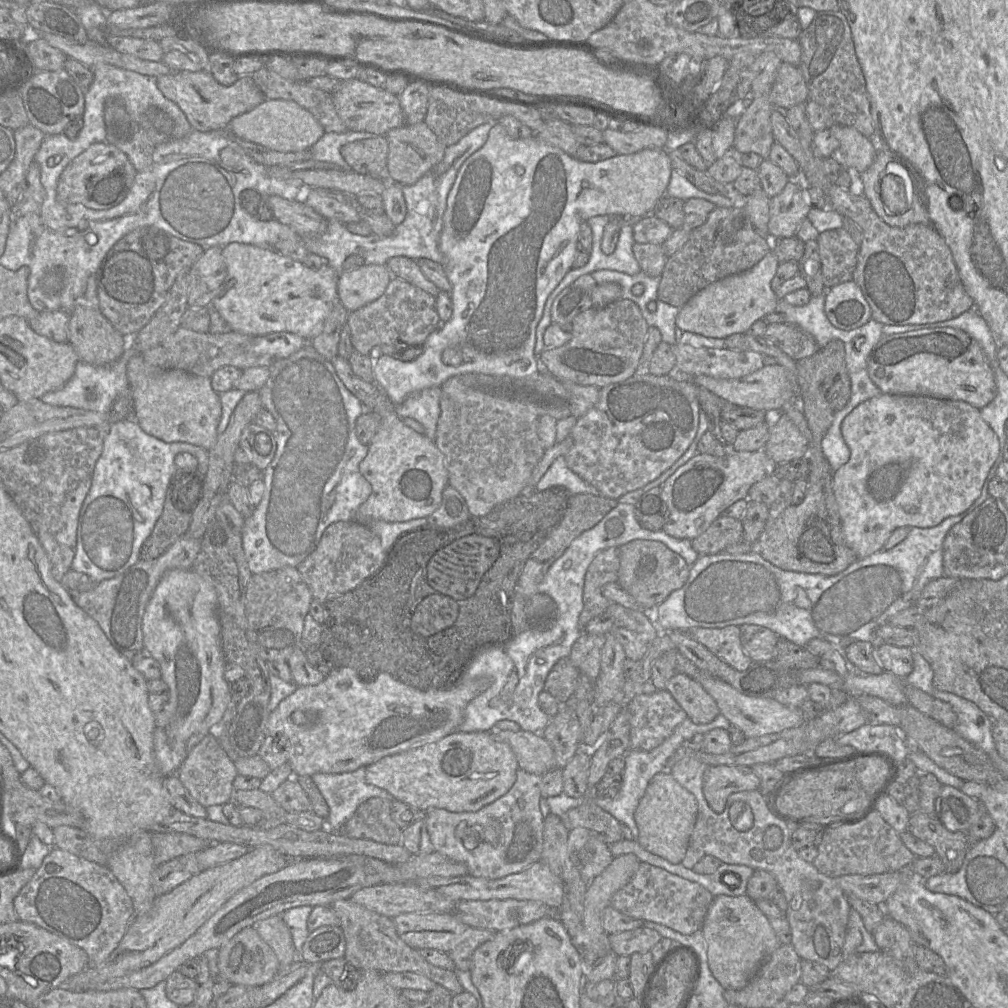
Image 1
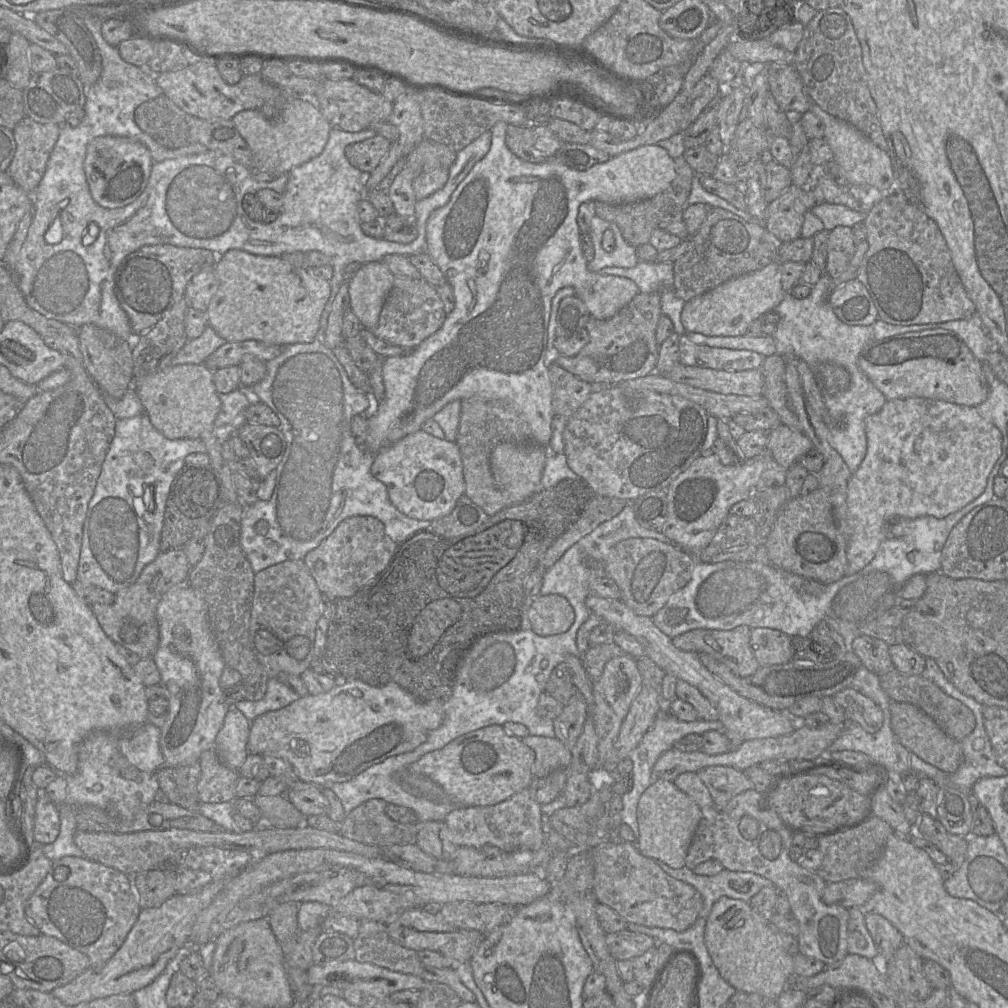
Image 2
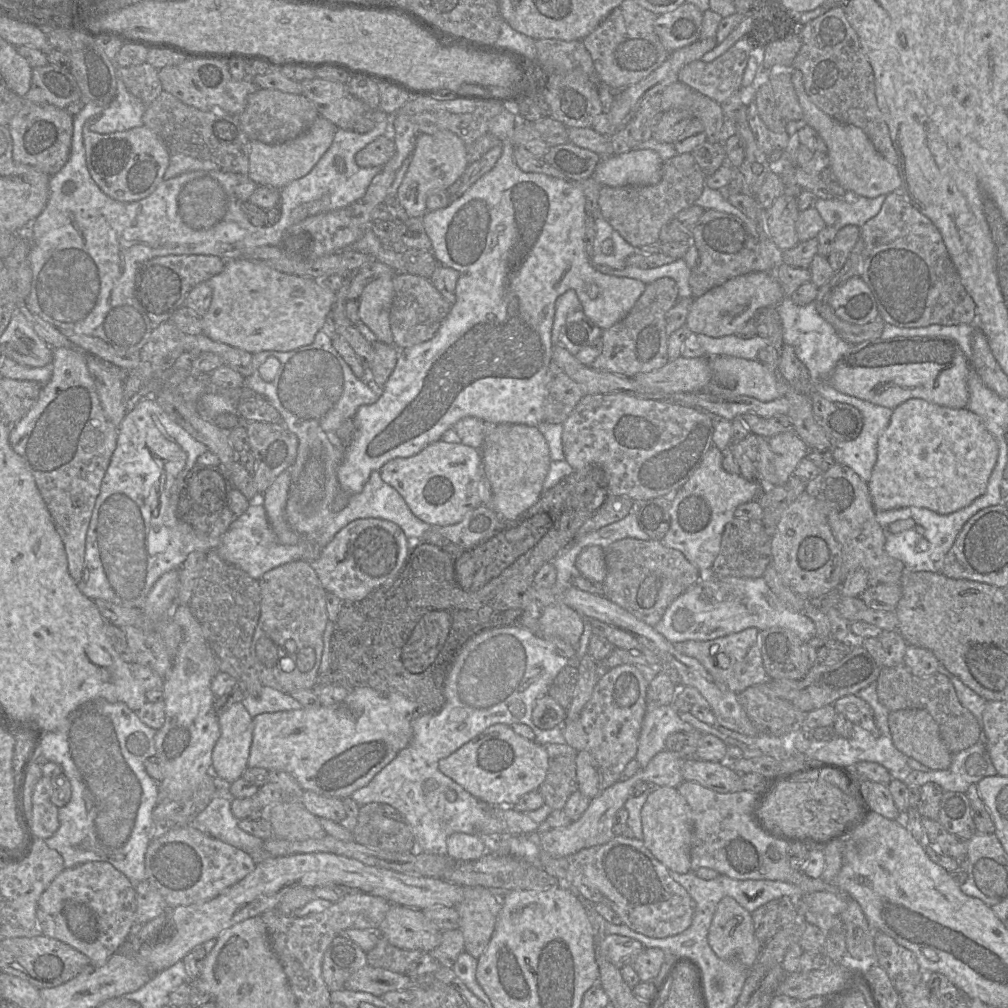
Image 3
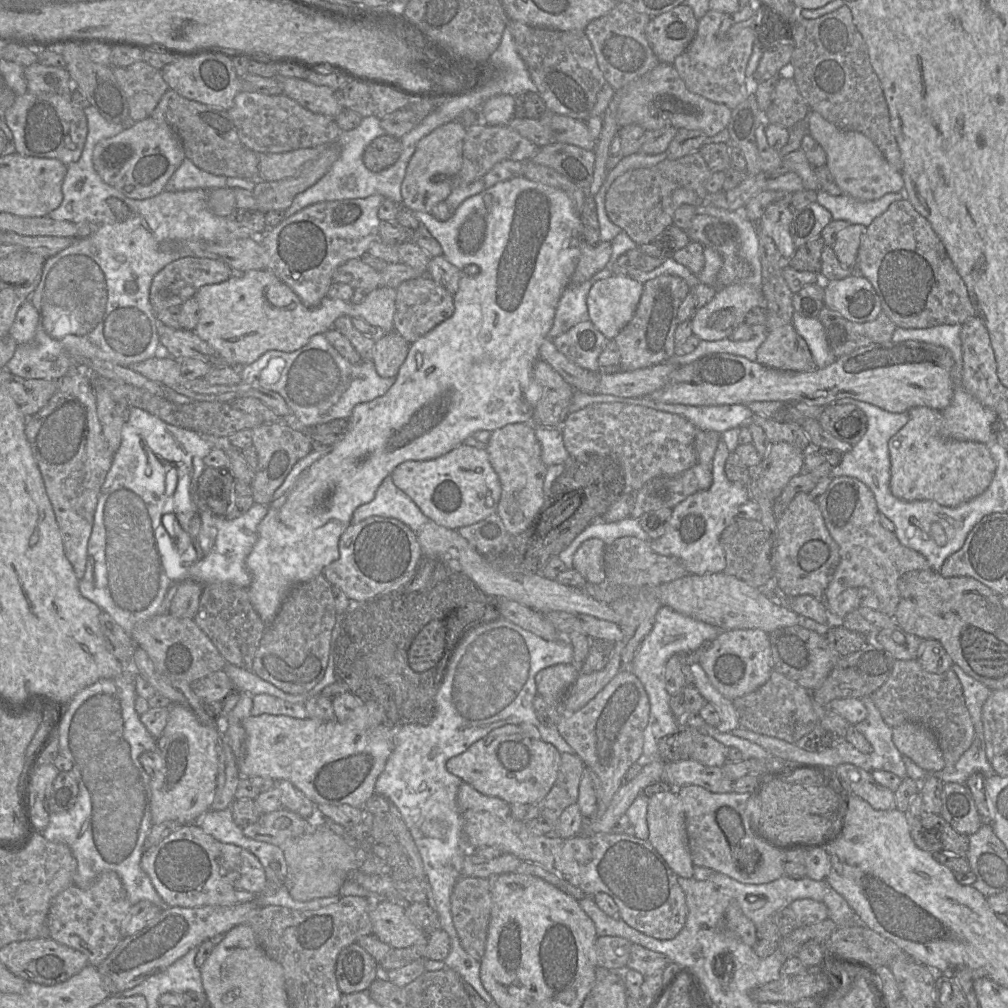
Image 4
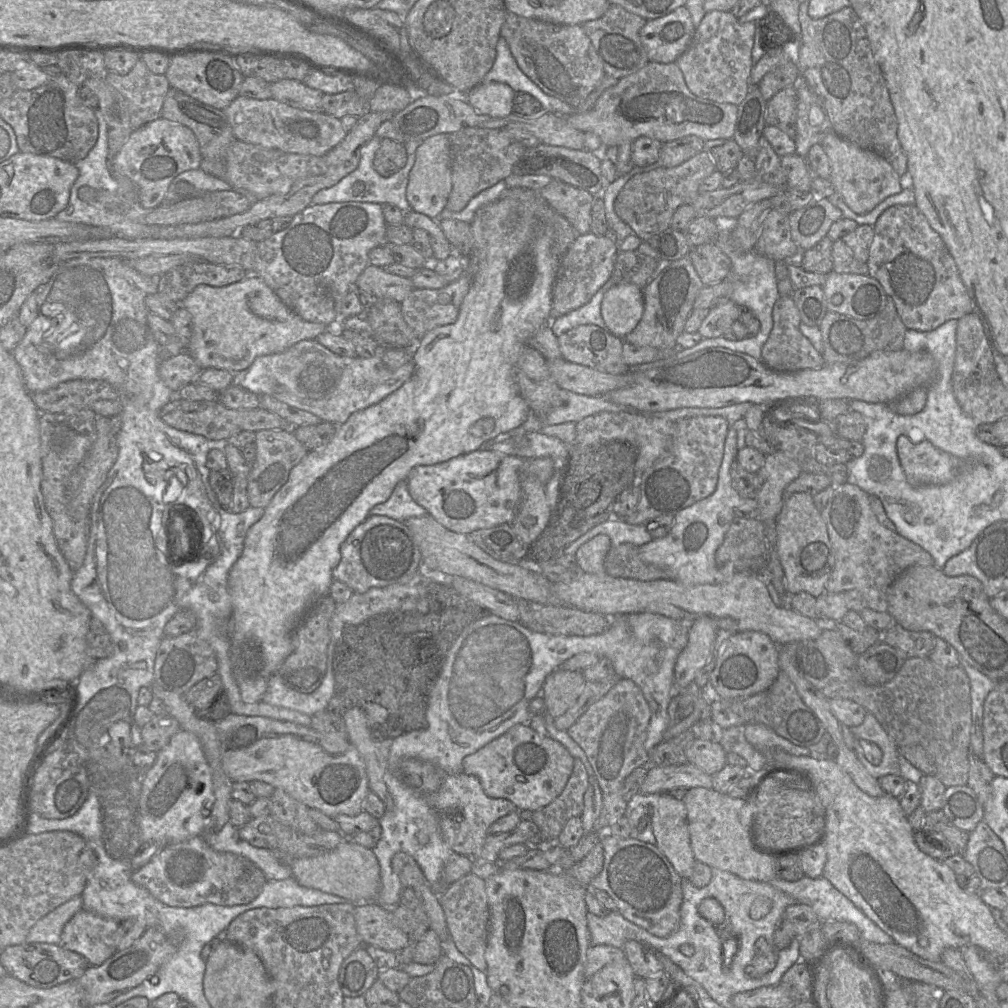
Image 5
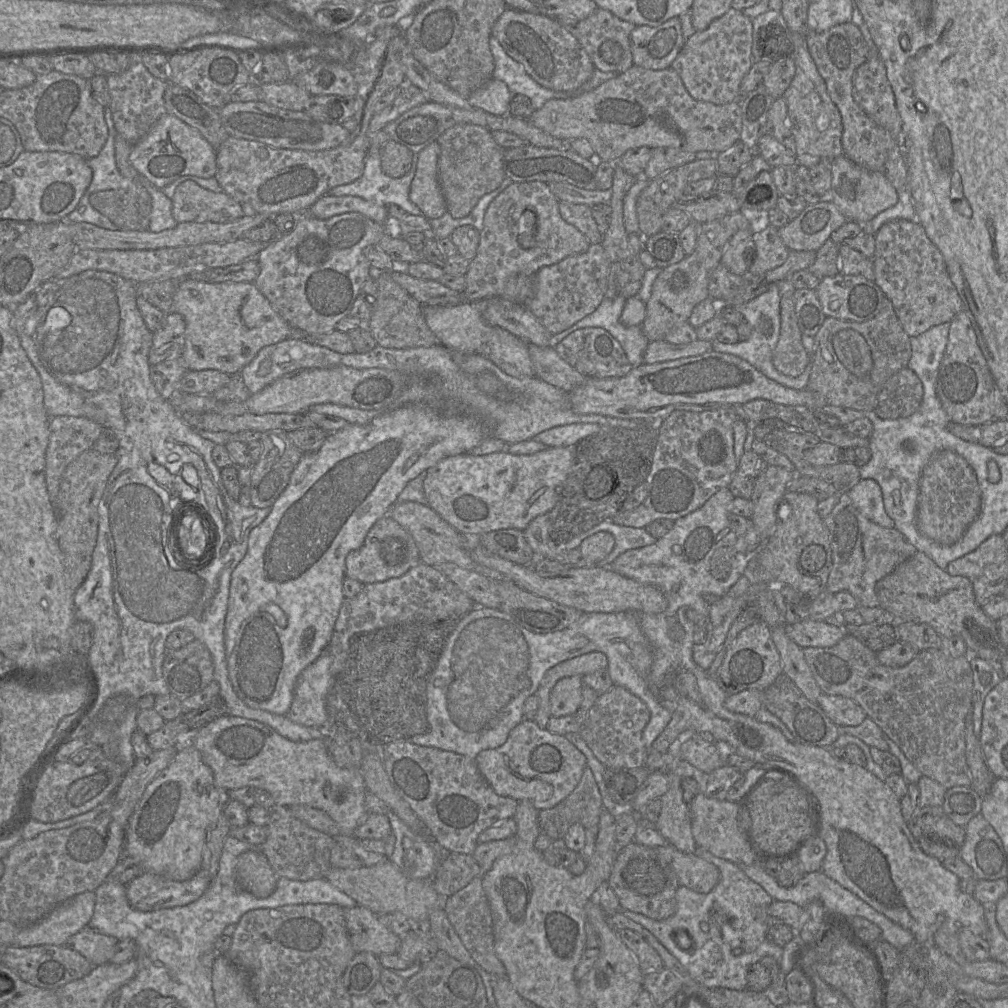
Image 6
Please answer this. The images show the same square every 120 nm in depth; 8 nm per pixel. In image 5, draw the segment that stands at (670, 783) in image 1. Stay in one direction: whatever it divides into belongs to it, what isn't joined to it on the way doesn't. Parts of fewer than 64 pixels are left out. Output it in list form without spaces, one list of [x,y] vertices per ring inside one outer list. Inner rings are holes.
[[[649,794],[655,795],[653,801],[653,808],[651,811],[651,825],[653,834],[656,839],[657,848],[666,856],[672,864],[674,870],[682,877],[682,879],[689,879],[693,873],[695,858],[690,845],[690,837],[687,823],[687,810],[684,802],[669,794]]]

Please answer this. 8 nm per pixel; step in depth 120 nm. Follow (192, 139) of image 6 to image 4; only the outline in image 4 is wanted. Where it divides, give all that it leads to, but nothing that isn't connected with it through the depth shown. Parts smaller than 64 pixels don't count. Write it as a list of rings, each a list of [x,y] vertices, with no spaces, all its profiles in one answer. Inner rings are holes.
[[[147,118],[127,126],[121,133],[98,142],[93,150],[93,166],[101,179],[128,198],[144,200],[165,190],[165,186],[185,159],[182,143],[164,122]]]

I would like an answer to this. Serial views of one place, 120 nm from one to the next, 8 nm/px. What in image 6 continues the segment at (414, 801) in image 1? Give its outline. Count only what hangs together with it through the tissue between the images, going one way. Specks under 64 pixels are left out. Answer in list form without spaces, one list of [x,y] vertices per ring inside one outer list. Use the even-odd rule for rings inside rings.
[[[524,719],[509,734],[507,741],[498,748],[483,750],[475,758],[476,765],[492,789],[503,797],[518,802],[529,801],[537,810],[556,806],[576,788],[587,766],[585,755],[565,736],[540,728],[535,721]]]

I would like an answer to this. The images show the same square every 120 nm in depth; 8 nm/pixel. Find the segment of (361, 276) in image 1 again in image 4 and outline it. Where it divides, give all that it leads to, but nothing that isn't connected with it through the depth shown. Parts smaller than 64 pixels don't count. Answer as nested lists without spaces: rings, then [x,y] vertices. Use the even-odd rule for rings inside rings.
[[[379,287],[370,291],[359,305],[345,302],[338,298],[331,298],[328,303],[339,307],[339,317],[346,315],[351,318],[362,318],[367,323],[380,327],[386,333],[394,331],[394,315],[396,290],[391,287]]]

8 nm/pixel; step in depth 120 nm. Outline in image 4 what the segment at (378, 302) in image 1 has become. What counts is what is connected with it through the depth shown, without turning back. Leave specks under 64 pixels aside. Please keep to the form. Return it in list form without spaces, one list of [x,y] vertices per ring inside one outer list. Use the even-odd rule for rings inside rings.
[[[428,275],[406,280],[396,289],[394,331],[411,344],[451,317],[454,310],[454,295]]]

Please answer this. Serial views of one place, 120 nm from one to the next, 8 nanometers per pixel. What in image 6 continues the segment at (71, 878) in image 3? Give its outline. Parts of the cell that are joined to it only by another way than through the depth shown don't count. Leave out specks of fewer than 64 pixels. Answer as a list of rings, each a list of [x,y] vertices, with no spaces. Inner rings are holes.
[[[88,925],[71,936],[64,946],[79,952],[93,966],[98,966],[110,962],[117,943],[115,937],[102,934]]]

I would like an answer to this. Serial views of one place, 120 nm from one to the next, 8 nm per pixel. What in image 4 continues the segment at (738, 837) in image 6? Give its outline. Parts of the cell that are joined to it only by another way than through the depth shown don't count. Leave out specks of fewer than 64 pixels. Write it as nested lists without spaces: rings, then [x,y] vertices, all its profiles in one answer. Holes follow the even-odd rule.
[[[686,785],[676,788],[683,802],[685,827],[689,850],[695,866],[702,866],[723,873],[744,884],[767,884],[785,875],[784,855],[782,852],[764,841],[756,838],[750,830],[746,816],[746,803],[750,793],[712,793],[701,786]],[[720,808],[733,809],[740,817],[744,835],[735,845],[731,845],[720,828],[716,815]]]

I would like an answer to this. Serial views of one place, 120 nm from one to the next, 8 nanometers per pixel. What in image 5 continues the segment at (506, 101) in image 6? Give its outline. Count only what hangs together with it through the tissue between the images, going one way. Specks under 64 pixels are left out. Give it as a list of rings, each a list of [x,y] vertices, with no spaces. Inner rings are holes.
[[[481,83],[461,96],[482,114],[505,117],[513,112],[515,91],[506,83]]]

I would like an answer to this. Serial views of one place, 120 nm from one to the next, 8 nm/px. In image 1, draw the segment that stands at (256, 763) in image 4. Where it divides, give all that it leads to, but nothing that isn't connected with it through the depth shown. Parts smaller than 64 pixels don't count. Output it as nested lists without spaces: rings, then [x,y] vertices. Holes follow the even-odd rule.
[[[340,668],[334,670],[330,674],[326,675],[325,679],[313,686],[300,686],[288,697],[283,699],[277,708],[272,711],[269,715],[267,726],[266,726],[266,736],[271,736],[275,740],[279,740],[280,744],[284,747],[288,763],[292,767],[294,776],[312,776],[316,773],[324,773],[324,774],[341,774],[347,772],[353,772],[361,767],[367,767],[380,759],[398,754],[401,752],[405,752],[407,750],[436,742],[441,738],[456,732],[460,724],[463,722],[465,709],[470,701],[476,698],[478,695],[486,691],[492,683],[490,678],[477,678],[474,680],[462,680],[450,689],[445,690],[437,690],[437,689],[430,689],[426,691],[421,691],[406,684],[401,683],[400,681],[394,679],[388,673],[381,673],[379,674],[374,680],[372,681],[364,681],[362,680],[357,672],[355,672],[351,668]],[[295,712],[301,712],[305,719],[303,724],[297,724],[294,722],[292,715]]]

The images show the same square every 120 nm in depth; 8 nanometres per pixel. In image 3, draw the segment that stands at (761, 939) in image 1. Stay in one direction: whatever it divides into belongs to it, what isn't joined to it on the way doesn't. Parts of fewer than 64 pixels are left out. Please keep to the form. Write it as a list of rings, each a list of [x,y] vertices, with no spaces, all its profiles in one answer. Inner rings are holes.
[[[729,896],[722,898],[717,905],[709,927],[708,943],[720,959],[738,961],[750,968],[757,961],[763,946],[755,936],[751,913]]]

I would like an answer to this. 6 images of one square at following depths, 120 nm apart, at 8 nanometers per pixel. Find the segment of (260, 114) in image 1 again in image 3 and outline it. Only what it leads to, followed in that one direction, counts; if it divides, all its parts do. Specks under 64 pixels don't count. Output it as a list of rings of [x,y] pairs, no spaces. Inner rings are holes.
[[[319,115],[305,132],[282,144],[268,145],[250,140],[248,178],[258,186],[280,190],[290,182],[306,176],[331,146],[335,129],[329,120]]]

